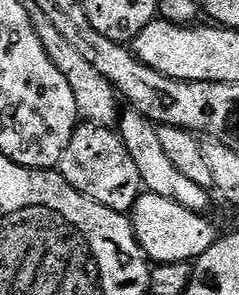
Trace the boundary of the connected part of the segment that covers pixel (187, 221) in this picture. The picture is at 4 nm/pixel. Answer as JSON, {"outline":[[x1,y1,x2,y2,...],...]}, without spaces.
{"outline":[[148,191,142,192,131,210,133,230,141,242,141,250,150,262,159,265,184,261,192,263,203,255,203,251,211,248,218,239,219,230,207,218,205,213,196,213,171,199,163,199,163,195]]}

